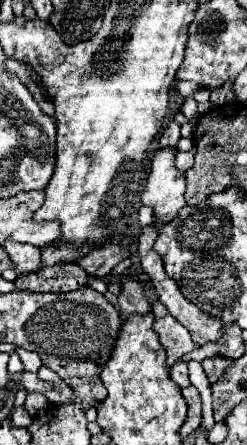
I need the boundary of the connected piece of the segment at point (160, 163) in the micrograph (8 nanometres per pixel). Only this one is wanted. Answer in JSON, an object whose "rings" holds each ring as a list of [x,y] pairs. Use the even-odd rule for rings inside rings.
{"rings":[[[177,148],[157,150],[145,192],[141,196],[141,202],[153,208],[155,220],[163,224],[171,222],[185,206],[185,176],[175,168],[175,152]]]}

